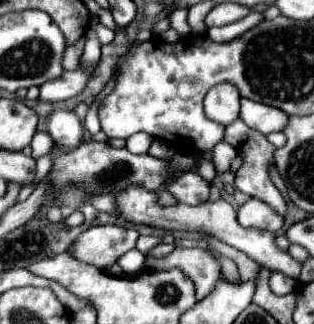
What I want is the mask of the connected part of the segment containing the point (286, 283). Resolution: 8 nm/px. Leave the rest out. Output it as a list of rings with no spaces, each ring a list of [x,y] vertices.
[[[271,272],[271,276],[269,276],[269,286],[271,286],[271,290],[273,290],[275,294],[283,296],[283,294],[289,294],[289,292],[293,292],[293,290],[297,288],[297,280],[285,276],[283,272]]]

